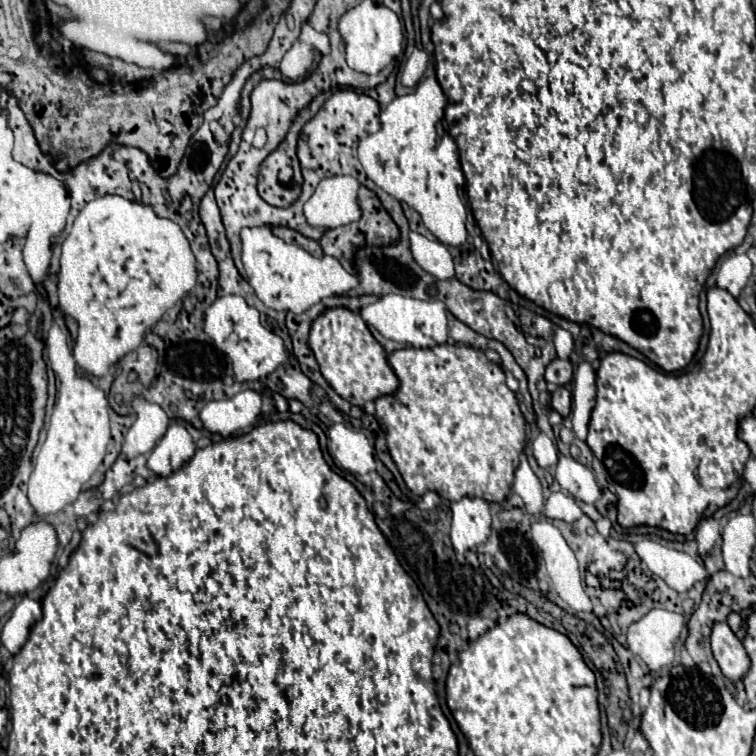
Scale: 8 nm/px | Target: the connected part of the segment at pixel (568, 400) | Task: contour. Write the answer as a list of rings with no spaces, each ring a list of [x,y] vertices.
[[[558,386],[554,392],[552,392],[552,400],[550,400],[550,406],[562,416],[566,418],[570,414],[570,406],[572,406],[572,392],[568,386]]]

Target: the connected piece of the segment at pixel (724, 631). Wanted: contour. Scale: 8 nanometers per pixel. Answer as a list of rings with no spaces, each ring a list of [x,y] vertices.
[[[726,622],[714,624],[710,642],[712,642],[714,658],[720,664],[724,676],[728,680],[740,680],[750,668],[750,658],[744,650],[742,642],[730,630],[730,626]]]

